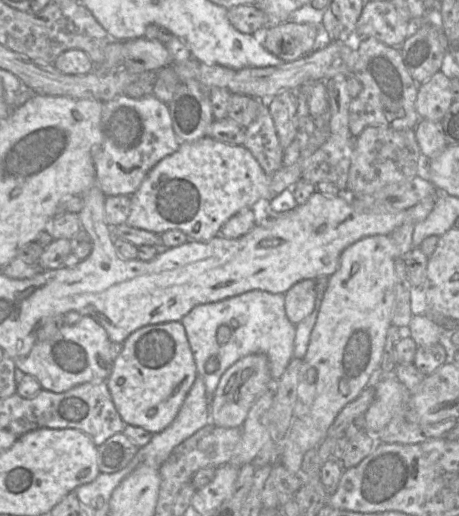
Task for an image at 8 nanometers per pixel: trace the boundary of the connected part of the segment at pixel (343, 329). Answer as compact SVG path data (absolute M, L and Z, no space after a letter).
M376 235L376 236L365 237L355 242L354 244L352 244L343 251L340 257L339 266L337 270L328 278L328 286L323 295L321 306L317 315L317 320L310 335L308 349L305 356L302 358L303 362L315 368L317 372L316 392L315 392L314 400L310 404L310 406L305 406L301 400L296 404L296 408L294 410L294 416L291 421L290 428L287 431L284 438L282 439L282 450L279 457L279 461L291 473L298 474L305 453L308 450L317 447L327 437L329 427L332 425L332 423L334 422L340 411L346 405L356 400L361 394L361 392L370 384L372 384L372 382L374 382L377 376L377 372L380 373L379 368L384 352L387 331L389 327L392 325L391 320L393 314L393 307L395 303L395 280L396 280L395 261L397 258L401 258L401 257L398 257L398 250L396 249L393 241L388 235Z

